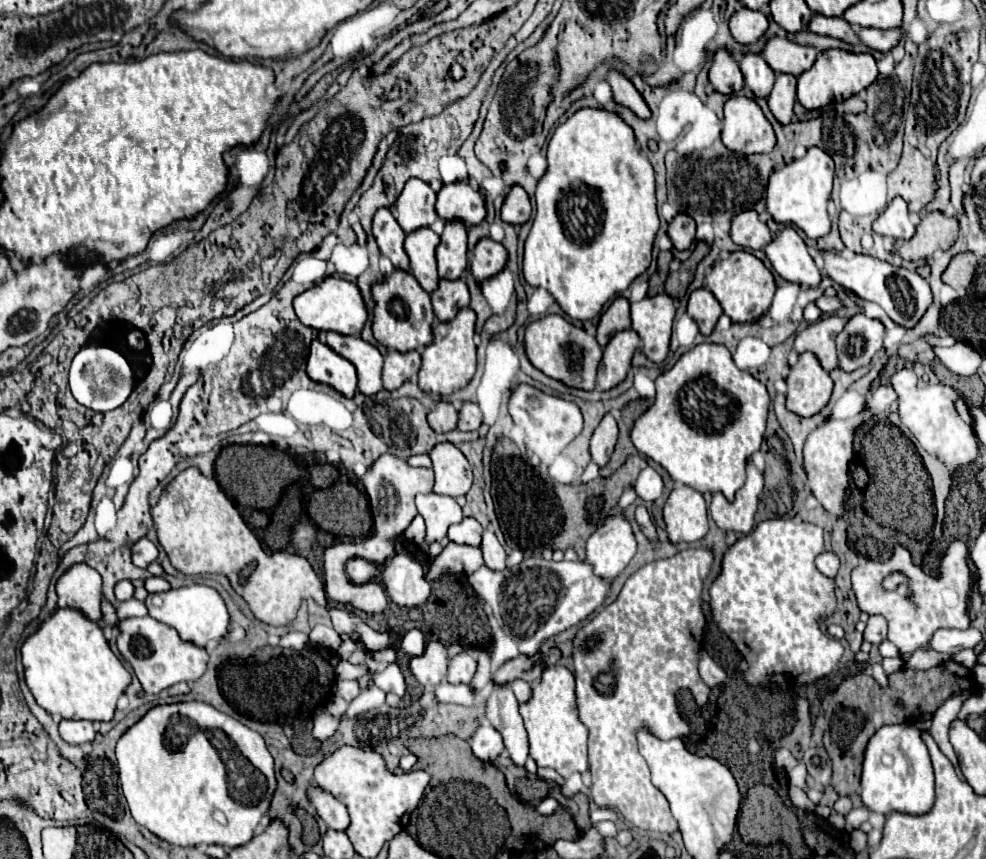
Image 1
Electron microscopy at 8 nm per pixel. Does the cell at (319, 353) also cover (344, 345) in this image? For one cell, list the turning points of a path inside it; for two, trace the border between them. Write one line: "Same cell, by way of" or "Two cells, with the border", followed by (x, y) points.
Two cells, with the border (326, 344), (334, 352), (343, 356), (346, 360), (350, 360), (356, 367), (357, 391)

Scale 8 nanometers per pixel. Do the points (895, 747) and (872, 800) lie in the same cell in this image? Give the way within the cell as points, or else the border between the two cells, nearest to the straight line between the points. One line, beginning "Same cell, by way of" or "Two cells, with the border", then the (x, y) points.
Same cell, by way of (874, 749)

